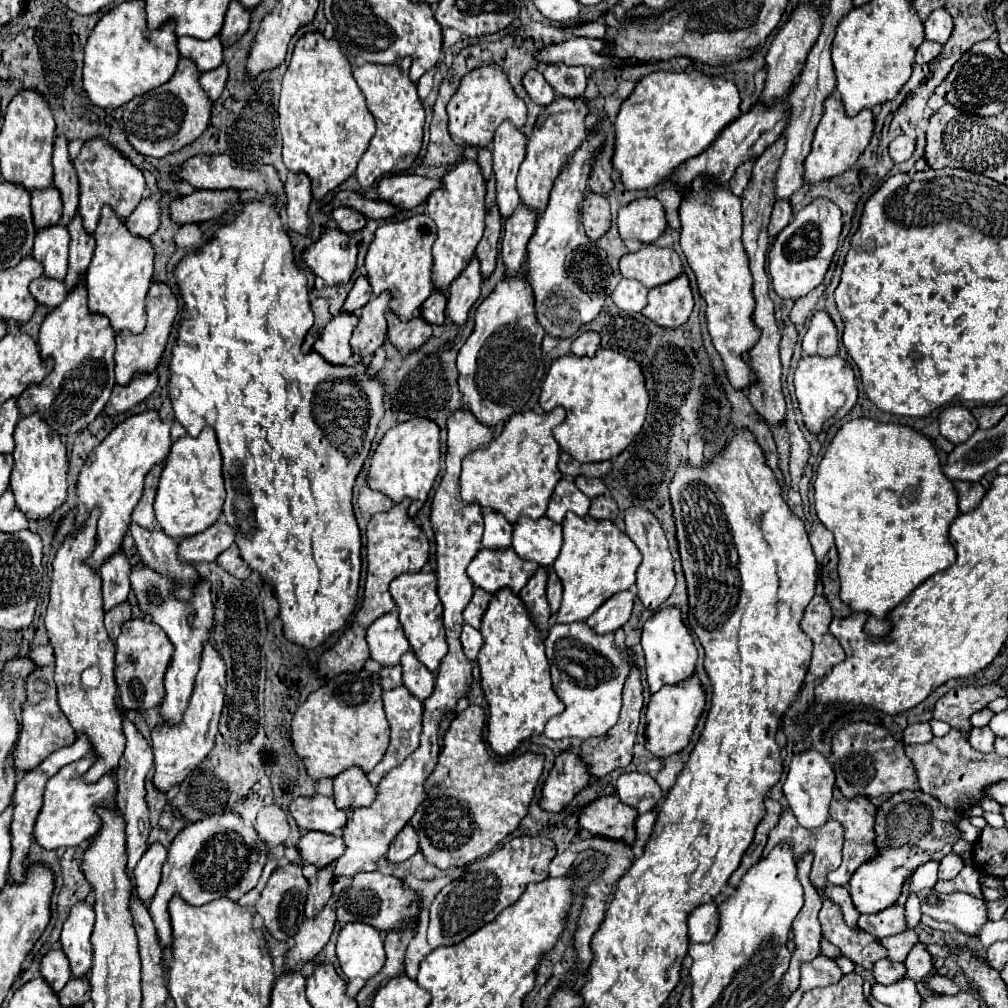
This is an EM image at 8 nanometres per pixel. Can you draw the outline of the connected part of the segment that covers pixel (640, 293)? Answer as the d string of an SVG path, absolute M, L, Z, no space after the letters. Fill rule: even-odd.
M624 278L612 292L612 300L620 310L624 310L628 314L636 314L648 302L648 288L642 286L642 282L638 282L638 280Z

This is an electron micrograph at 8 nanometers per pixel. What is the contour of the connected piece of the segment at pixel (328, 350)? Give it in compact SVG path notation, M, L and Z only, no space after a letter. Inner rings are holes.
M342 312L334 316L328 324L326 330L322 330L320 338L314 342L314 350L322 354L328 362L334 364L348 364L352 356L352 346L350 346L350 336L352 330L358 324L358 316L350 312Z

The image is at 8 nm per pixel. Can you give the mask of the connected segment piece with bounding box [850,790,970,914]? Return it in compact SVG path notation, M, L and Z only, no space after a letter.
M902 790L884 800L874 822L878 856L862 864L850 880L850 896L856 910L860 914L872 914L896 904L904 882L916 872L918 866L930 860L942 860L948 852L952 852L954 844L960 840L956 822L964 818L964 808L970 806L948 808L922 790Z

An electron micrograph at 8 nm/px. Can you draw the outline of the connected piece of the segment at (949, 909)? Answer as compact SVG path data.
M934 888L922 890L920 894L922 912L938 922L948 922L956 926L970 938L978 938L982 926L990 920L988 904L984 898L976 898L968 892L938 894Z

